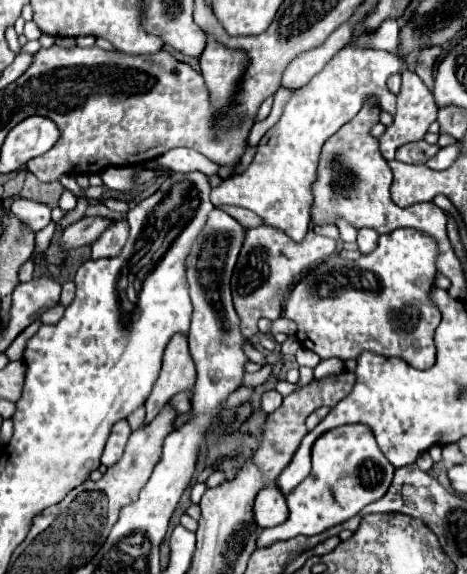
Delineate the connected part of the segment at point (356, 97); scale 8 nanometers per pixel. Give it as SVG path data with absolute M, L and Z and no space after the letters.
M348 43L348 47L340 49L318 75L294 91L280 121L260 139L250 167L212 189L210 199L214 207L220 209L224 205L234 205L250 209L260 215L266 225L284 231L294 241L304 239L310 225L310 185L316 179L320 147L360 111L366 97L372 95L382 101L386 79L396 73L402 75L406 69L406 61L396 55L376 49L358 49Z

